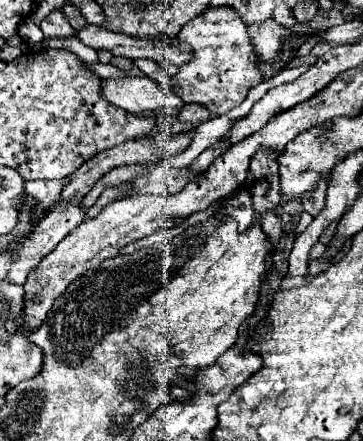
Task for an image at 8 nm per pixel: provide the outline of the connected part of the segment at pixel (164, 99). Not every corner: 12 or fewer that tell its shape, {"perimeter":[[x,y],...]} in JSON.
{"perimeter":[[151,77],[105,79],[101,93],[129,113],[183,107]]}

